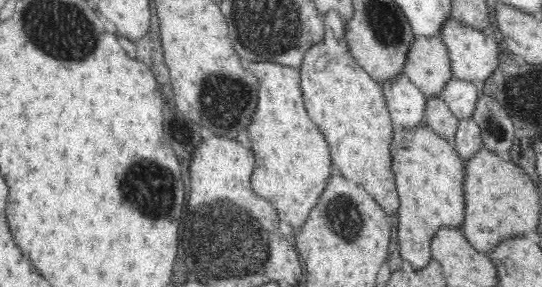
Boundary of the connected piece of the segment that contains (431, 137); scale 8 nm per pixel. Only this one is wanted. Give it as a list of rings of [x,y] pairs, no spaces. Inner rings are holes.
[[[427,125],[421,128],[394,129],[389,145],[399,208],[397,238],[400,255],[413,266],[414,271],[429,266],[431,239],[441,227],[461,229],[465,219],[465,165],[457,154],[454,143],[443,139]]]

